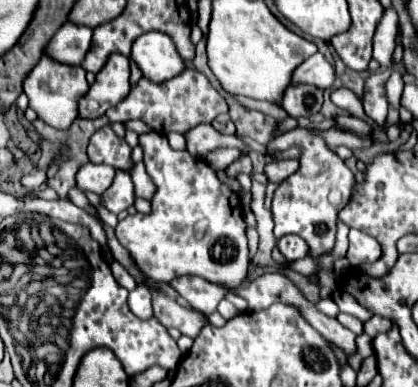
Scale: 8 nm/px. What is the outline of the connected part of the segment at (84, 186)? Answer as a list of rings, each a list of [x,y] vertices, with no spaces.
[[[87,163],[77,173],[77,187],[81,191],[91,191],[91,193],[103,195],[105,189],[109,189],[109,185],[113,183],[113,177],[115,177],[113,171],[115,169],[109,169],[109,165]]]

